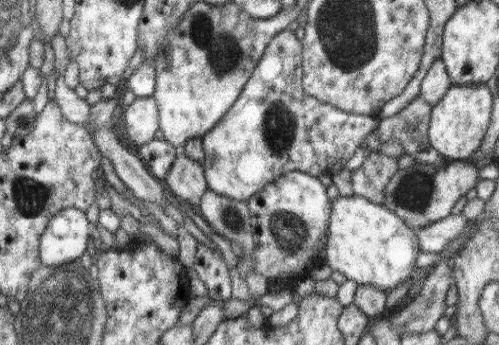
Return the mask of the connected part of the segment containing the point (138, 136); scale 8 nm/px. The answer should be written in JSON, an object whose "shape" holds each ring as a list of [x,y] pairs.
{"shape":[[[153,95],[135,97],[131,105],[121,109],[121,119],[125,125],[123,135],[137,145],[153,141],[155,133],[161,129],[159,127],[159,107]]]}

